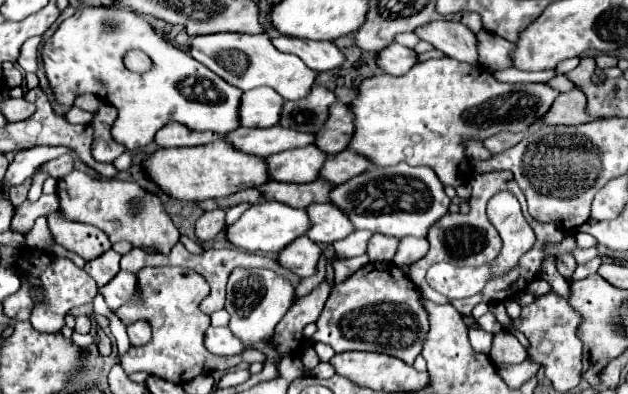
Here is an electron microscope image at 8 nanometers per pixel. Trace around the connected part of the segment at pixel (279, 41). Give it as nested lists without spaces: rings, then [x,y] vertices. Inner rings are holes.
[[[279,36],[279,38],[273,38],[273,44],[281,52],[297,54],[309,68],[317,72],[339,68],[345,62],[345,54],[335,46],[335,42],[315,42],[315,40],[305,42],[293,36]]]

